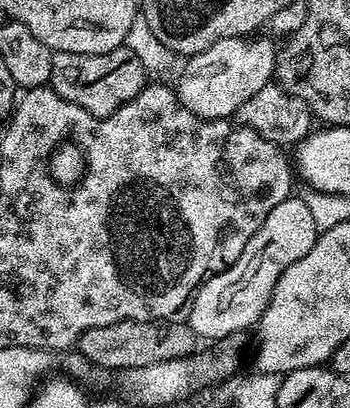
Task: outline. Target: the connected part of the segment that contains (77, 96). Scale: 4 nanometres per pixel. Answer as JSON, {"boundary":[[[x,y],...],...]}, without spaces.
{"boundary":[[[124,46],[107,54],[75,54],[74,52],[53,52],[51,58],[51,78],[48,87],[67,102],[87,110],[93,116],[115,114],[131,98],[135,98],[147,83],[147,73],[143,62],[131,54]]]}

